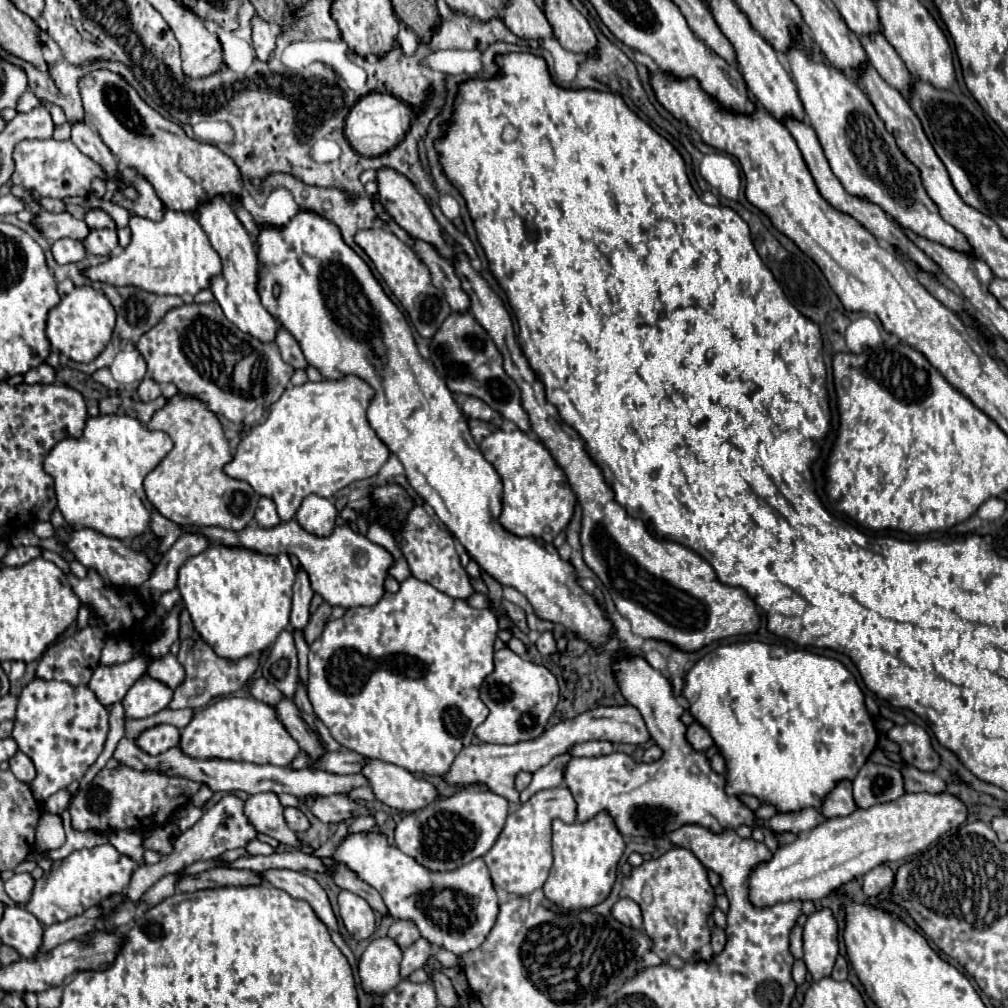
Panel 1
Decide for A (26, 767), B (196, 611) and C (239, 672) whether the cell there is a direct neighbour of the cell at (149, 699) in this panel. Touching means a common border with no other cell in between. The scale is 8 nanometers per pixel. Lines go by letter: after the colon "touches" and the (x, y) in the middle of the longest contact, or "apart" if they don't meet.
A: apart
B: apart
C: touches (171, 698)

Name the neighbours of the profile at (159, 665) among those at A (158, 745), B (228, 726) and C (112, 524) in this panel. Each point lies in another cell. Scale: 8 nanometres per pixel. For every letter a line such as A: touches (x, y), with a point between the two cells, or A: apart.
A: apart
B: apart
C: apart

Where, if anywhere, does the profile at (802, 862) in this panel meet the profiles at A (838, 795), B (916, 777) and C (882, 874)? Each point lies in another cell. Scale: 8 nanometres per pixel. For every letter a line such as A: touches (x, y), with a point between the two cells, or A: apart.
A: touches (842, 816)
B: touches (926, 791)
C: touches (872, 868)

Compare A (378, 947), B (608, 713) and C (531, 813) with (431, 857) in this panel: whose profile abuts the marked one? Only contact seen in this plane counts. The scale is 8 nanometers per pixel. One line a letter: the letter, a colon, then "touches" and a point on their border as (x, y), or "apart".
A: apart
B: touches (487, 789)
C: touches (499, 833)

